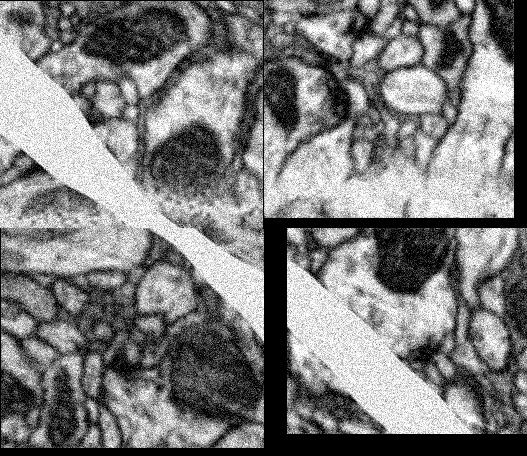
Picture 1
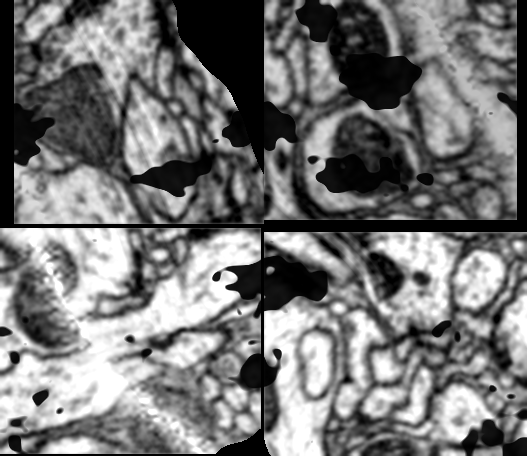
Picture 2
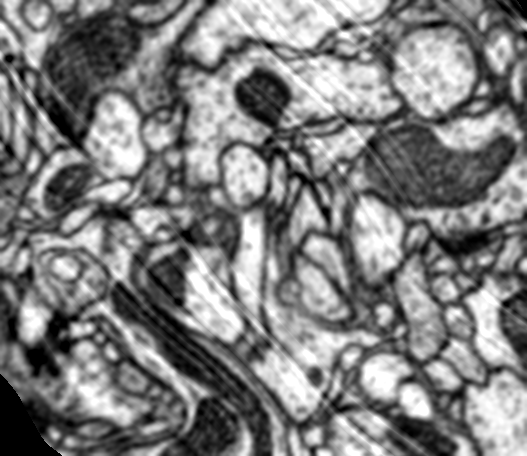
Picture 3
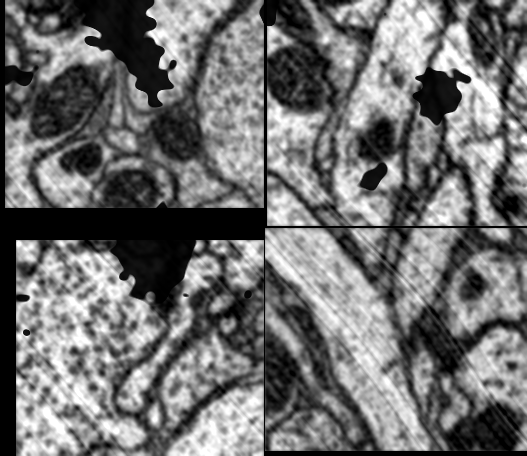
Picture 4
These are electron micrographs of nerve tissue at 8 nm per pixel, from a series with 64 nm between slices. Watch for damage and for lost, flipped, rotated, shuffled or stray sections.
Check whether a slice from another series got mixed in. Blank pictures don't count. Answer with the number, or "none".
4

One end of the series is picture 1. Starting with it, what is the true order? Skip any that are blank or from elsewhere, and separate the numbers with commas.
1, 2, 3

